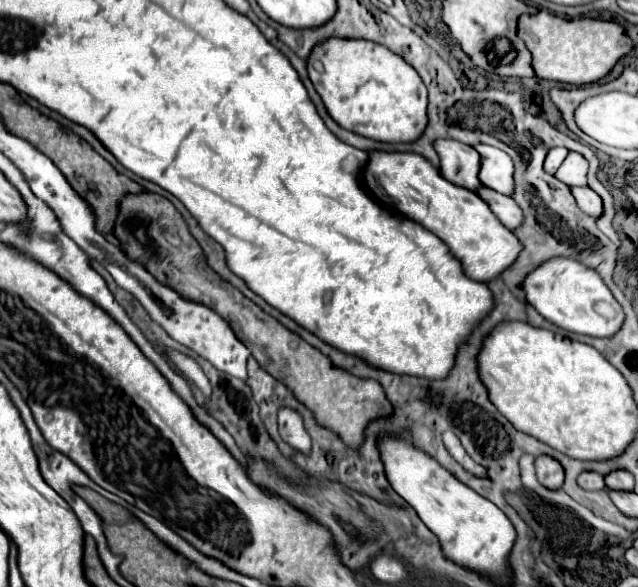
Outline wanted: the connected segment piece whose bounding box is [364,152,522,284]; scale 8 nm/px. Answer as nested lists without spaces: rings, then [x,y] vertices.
[[[370,152],[368,168],[364,170],[364,182],[378,196],[390,196],[394,208],[416,220],[430,232],[434,232],[440,240],[446,242],[450,252],[458,256],[462,268],[468,278],[476,282],[492,282],[498,280],[522,252],[522,242],[516,234],[512,234],[500,220],[492,214],[490,206],[474,192],[460,188],[448,182],[426,158],[410,152]]]

